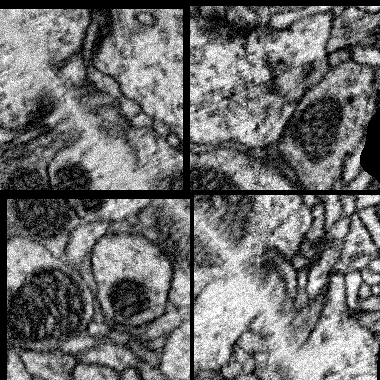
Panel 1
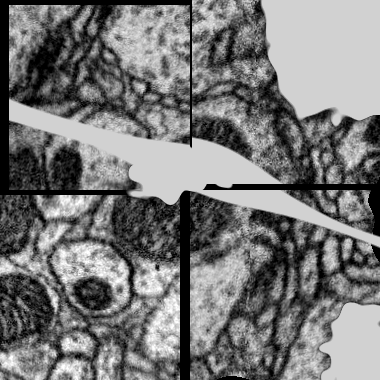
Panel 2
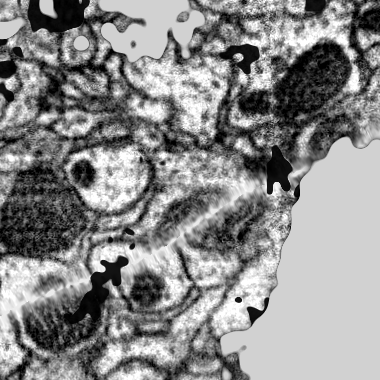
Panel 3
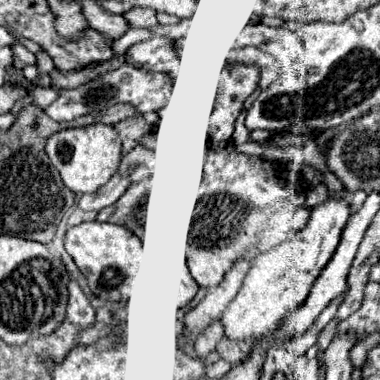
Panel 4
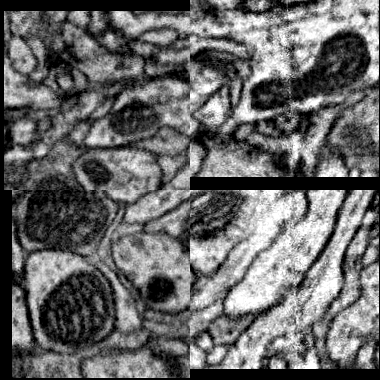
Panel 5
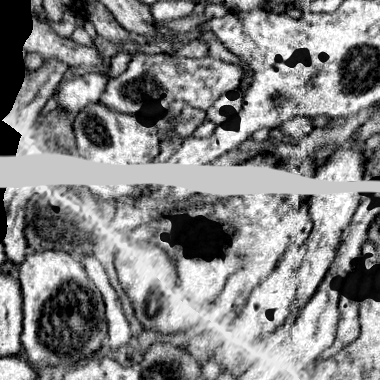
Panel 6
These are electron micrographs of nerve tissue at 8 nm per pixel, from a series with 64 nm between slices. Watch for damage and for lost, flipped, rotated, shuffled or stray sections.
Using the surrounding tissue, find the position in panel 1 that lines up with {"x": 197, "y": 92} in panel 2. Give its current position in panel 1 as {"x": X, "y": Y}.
{"x": 201, "y": 139}

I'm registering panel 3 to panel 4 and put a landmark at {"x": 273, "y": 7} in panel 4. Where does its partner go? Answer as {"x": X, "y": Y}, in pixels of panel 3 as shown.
{"x": 232, "y": 4}

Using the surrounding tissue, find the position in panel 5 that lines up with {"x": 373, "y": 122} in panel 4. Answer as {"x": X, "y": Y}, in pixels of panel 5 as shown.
{"x": 363, "y": 105}

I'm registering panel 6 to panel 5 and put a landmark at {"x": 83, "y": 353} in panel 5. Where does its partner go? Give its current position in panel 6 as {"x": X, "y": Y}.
{"x": 73, "y": 371}

